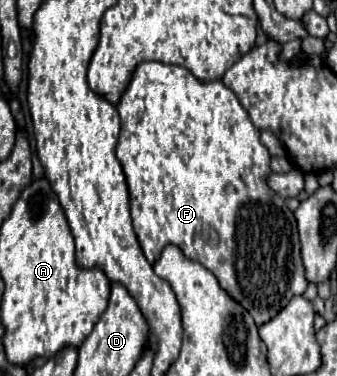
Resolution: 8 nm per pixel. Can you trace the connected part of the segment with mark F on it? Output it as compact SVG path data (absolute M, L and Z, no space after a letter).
M145 61L145 63L139 63L135 67L131 81L129 81L127 89L123 91L119 103L117 103L117 109L119 109L119 117L121 117L121 135L119 135L119 143L117 143L117 159L123 165L123 173L125 173L127 187L129 187L133 227L135 227L137 239L139 239L141 249L143 249L145 257L149 259L149 263L153 263L159 257L159 253L163 251L163 247L167 243L181 247L183 253L189 259L199 261L203 267L207 267L211 273L215 273L215 277L219 279L223 289L227 289L227 293L231 293L231 297L235 297L253 315L257 325L267 323L271 317L275 317L279 313L279 309L283 309L289 303L289 299L293 295L301 295L307 289L309 281L305 279L297 221L295 221L293 213L289 211L289 207L283 203L283 199L279 199L277 193L267 187L265 179L271 173L271 167L269 167L271 155L269 155L267 147L261 143L259 131L251 123L247 111L243 109L237 95L229 87L225 87L221 81L203 83L197 77L193 77L193 73L187 71L181 65L165 65L165 63L159 63L159 61Z

